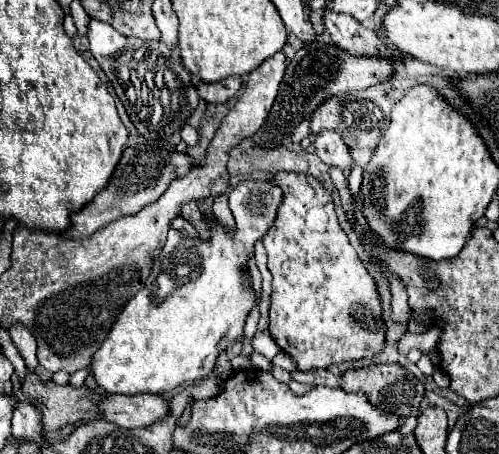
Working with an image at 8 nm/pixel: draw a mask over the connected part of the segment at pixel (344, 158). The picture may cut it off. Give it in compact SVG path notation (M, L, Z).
M331 130L319 132L313 140L313 146L315 146L315 154L329 166L337 166L345 170L347 166L353 164L349 148L345 146L345 142L337 132L331 132Z

